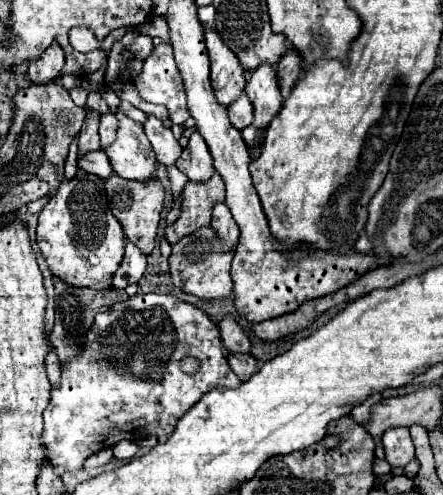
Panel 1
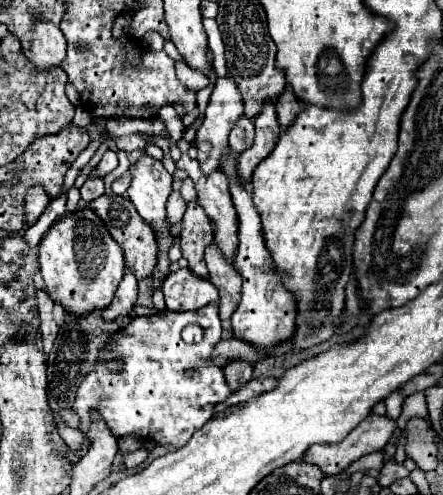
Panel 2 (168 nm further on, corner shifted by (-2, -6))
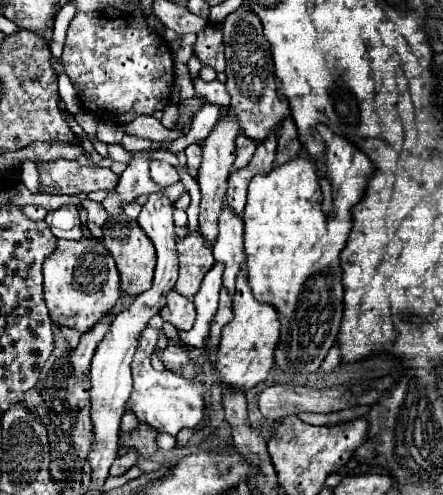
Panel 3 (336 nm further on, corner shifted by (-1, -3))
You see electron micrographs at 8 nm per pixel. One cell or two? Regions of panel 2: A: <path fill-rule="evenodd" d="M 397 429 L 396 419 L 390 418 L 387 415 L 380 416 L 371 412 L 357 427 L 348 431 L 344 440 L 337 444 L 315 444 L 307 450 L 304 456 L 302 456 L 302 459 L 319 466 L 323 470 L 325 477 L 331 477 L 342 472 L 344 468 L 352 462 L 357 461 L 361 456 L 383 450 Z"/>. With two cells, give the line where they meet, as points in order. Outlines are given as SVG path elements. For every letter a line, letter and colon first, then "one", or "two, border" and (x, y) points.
A: one

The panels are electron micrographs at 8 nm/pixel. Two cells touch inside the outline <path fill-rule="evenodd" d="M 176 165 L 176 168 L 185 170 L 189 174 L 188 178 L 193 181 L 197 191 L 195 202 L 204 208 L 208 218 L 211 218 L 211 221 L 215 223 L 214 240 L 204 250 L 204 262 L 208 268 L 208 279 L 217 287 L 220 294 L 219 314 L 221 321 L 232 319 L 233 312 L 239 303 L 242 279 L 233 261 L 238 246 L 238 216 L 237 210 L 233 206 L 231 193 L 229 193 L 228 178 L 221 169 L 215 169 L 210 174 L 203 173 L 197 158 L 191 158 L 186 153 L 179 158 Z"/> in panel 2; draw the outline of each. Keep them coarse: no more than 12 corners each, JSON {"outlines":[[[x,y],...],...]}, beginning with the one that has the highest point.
{"outlines":[[[184,153],[196,203],[215,223],[214,242],[229,261],[238,246],[238,216],[221,169],[203,173]],[[214,241],[204,250],[208,279],[220,294],[221,321],[232,319],[242,279]]]}

